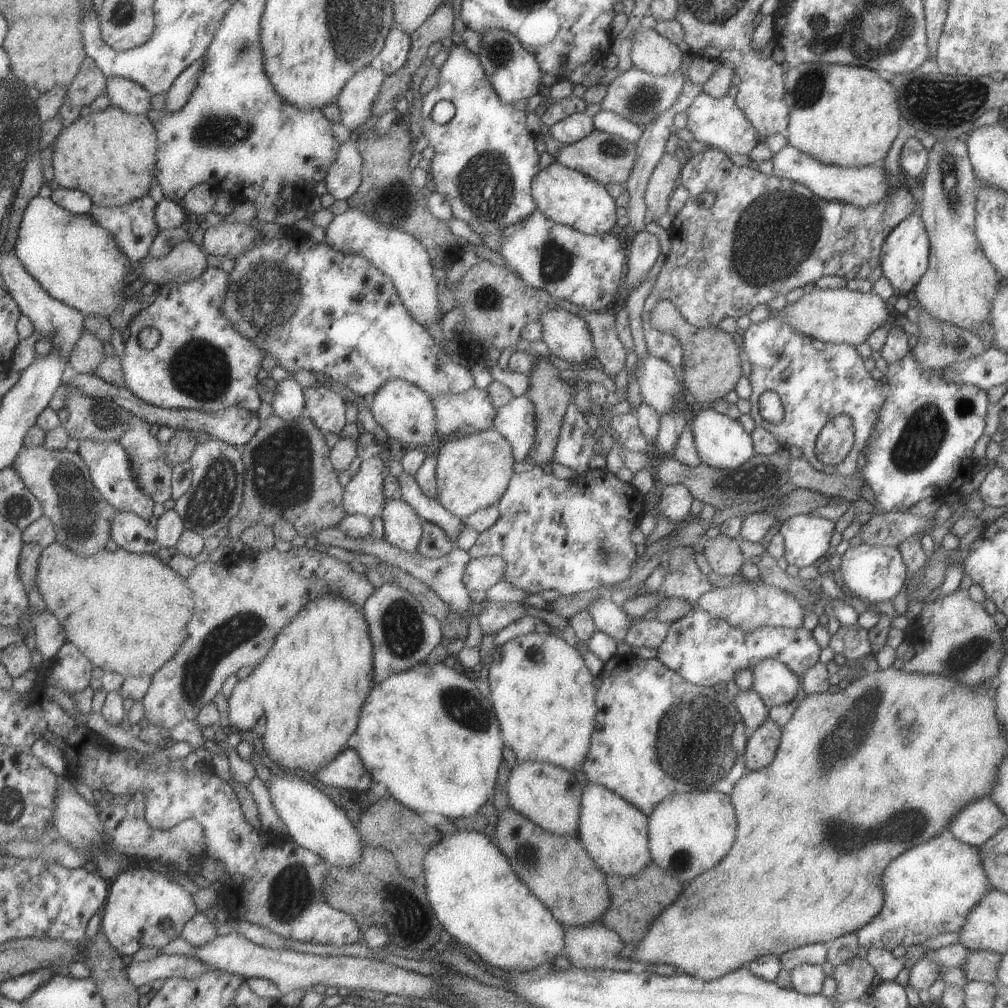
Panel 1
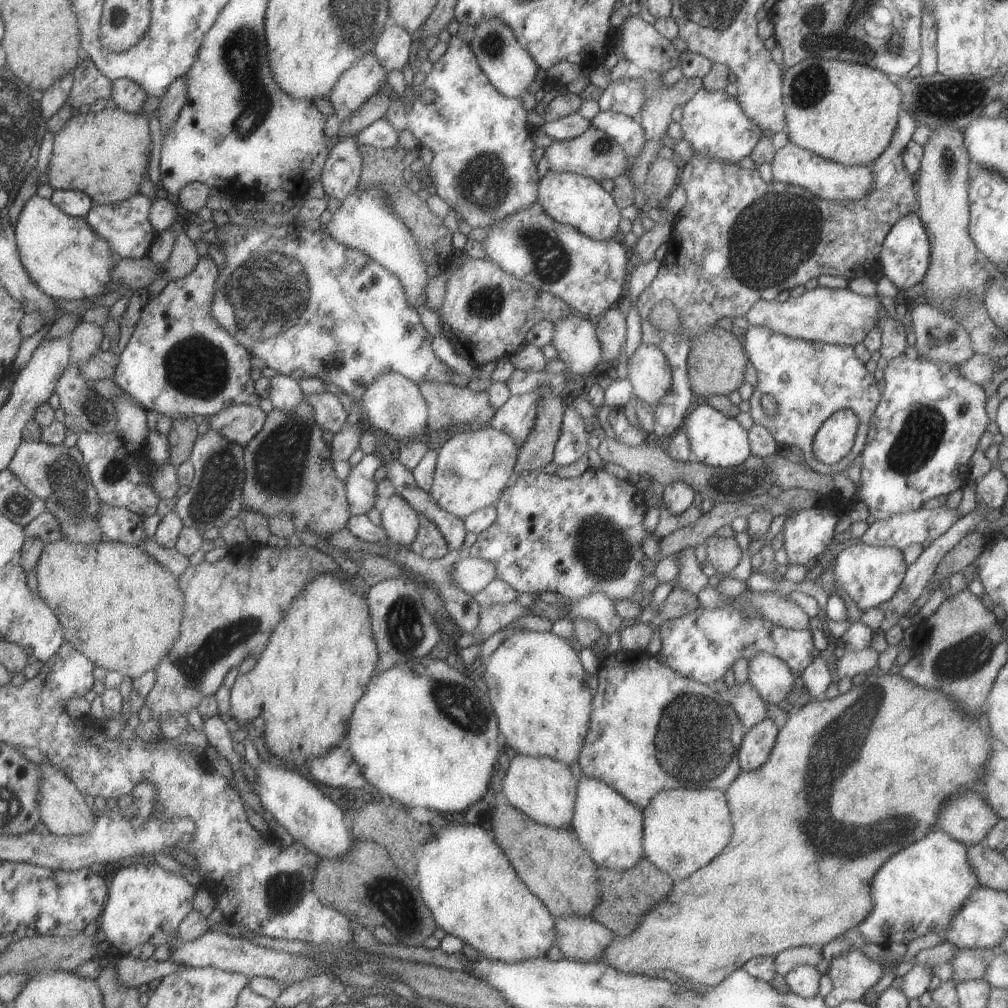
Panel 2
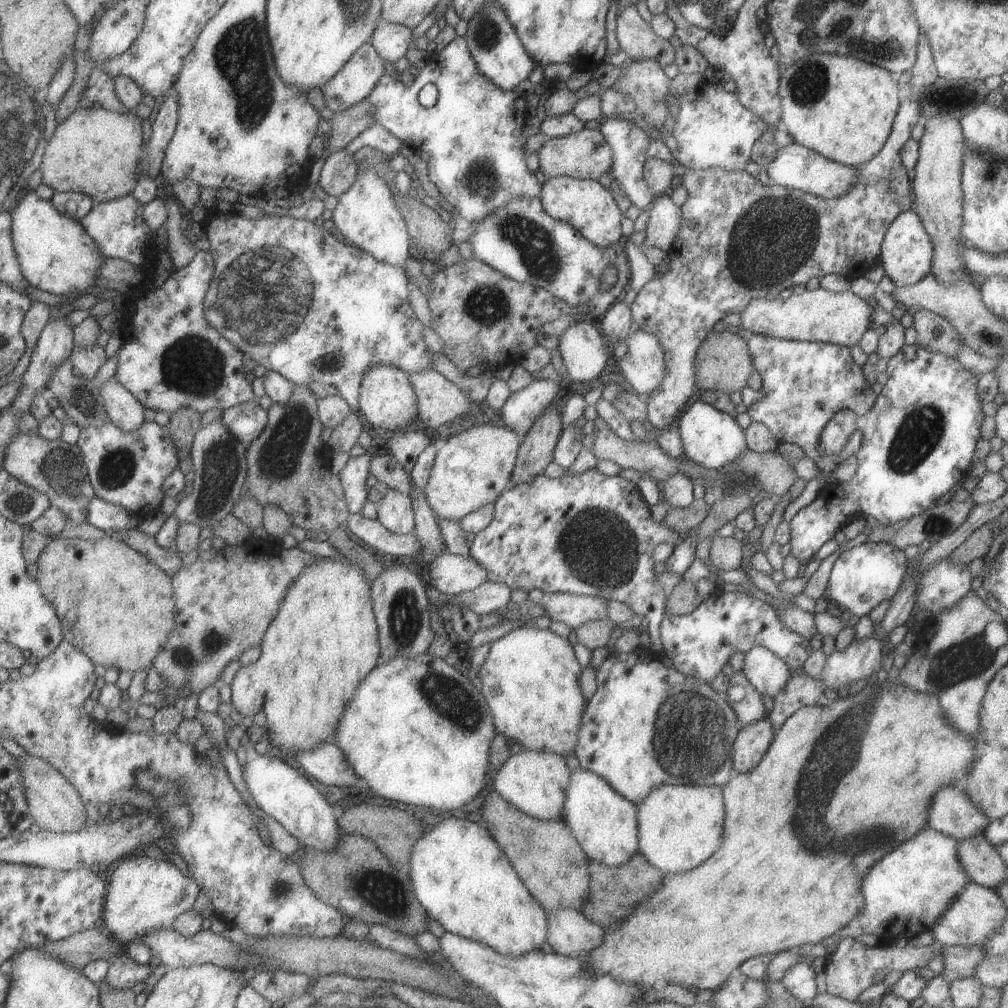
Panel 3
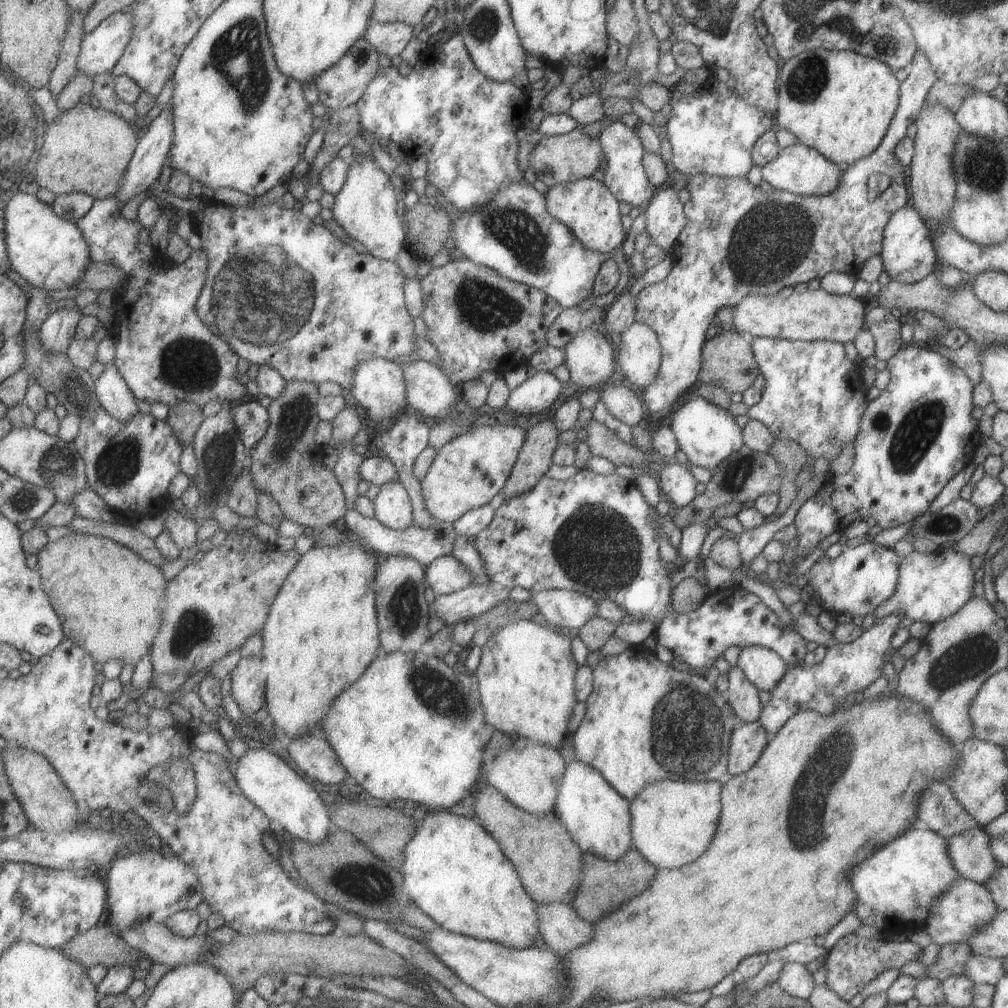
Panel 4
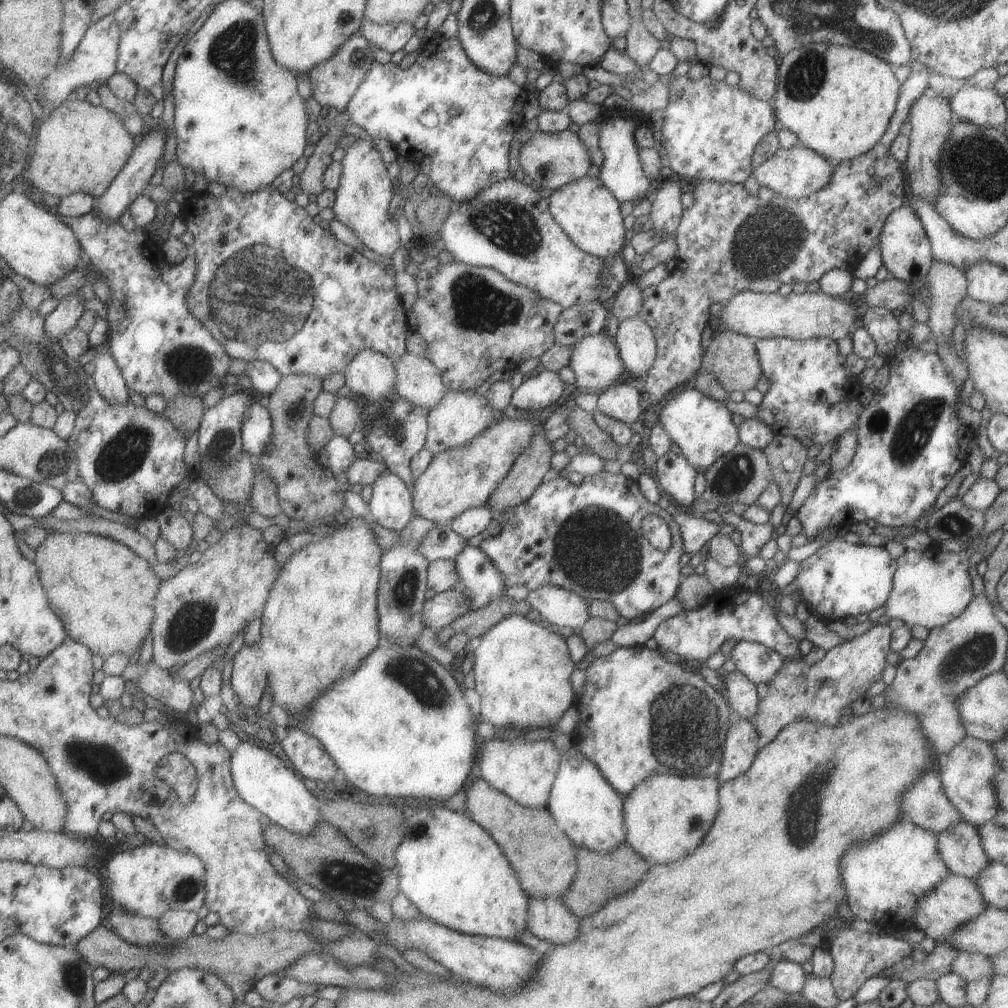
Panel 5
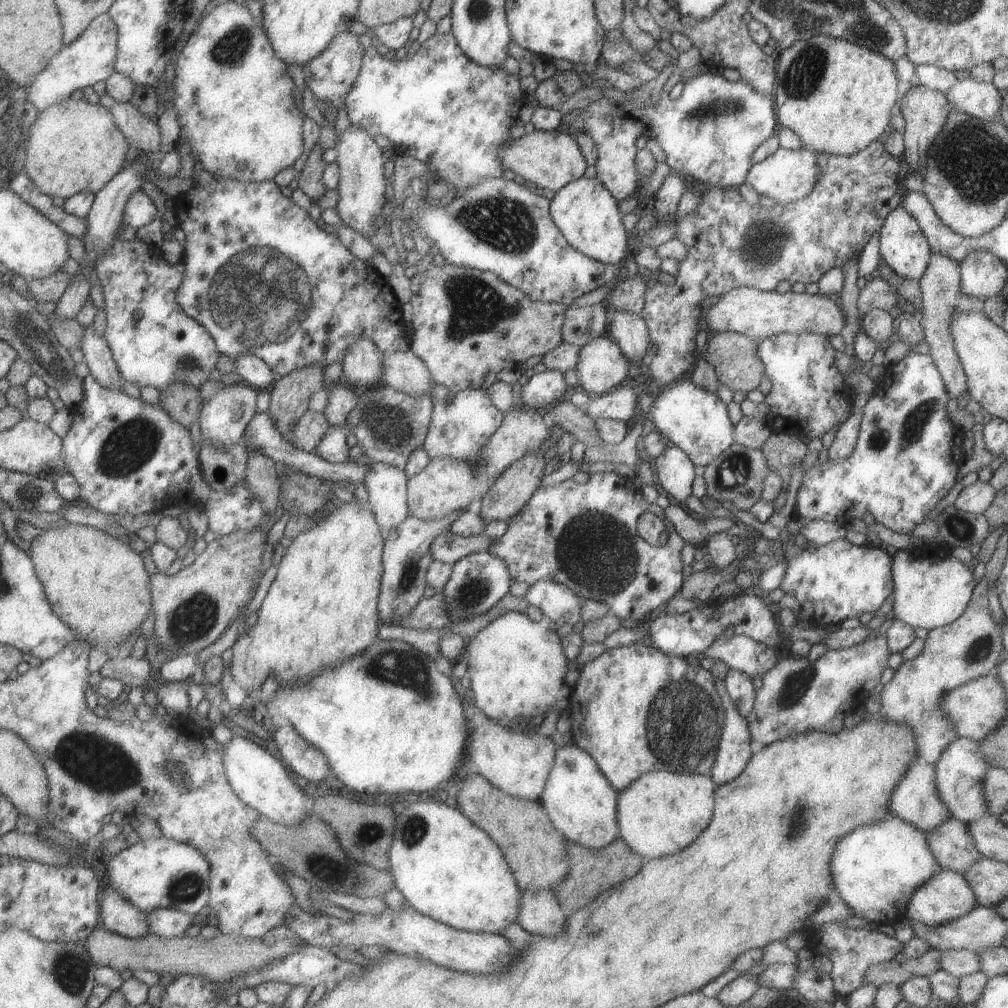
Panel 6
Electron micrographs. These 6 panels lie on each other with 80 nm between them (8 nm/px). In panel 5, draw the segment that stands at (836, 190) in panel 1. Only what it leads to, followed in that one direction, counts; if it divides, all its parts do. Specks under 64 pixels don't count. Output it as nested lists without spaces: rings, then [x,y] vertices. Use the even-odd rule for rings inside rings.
[[[801,145],[791,148],[779,147],[773,156],[769,156],[759,166],[753,167],[751,173],[759,186],[766,186],[773,193],[787,198],[805,198],[822,189],[829,182],[832,175],[832,162]]]

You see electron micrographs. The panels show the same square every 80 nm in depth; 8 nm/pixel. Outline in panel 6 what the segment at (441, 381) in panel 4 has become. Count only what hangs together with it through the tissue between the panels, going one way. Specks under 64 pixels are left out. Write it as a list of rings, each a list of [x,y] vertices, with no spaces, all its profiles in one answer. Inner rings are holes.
[[[409,349],[405,352],[382,354],[382,382],[393,390],[429,398],[435,384],[425,363]]]

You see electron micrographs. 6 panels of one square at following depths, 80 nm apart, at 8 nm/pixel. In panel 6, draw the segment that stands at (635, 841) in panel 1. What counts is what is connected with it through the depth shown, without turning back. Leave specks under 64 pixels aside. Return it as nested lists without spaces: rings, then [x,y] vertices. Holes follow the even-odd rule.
[[[571,744],[556,749],[539,804],[567,841],[595,850],[619,838],[616,819],[618,793],[602,775],[591,756]]]

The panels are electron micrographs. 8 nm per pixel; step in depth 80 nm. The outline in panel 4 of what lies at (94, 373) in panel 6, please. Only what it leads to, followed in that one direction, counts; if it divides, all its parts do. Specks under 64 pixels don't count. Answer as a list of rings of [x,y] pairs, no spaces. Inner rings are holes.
[[[111,362],[106,364],[103,373],[94,380],[93,390],[98,403],[112,419],[128,421],[138,413],[136,398]]]

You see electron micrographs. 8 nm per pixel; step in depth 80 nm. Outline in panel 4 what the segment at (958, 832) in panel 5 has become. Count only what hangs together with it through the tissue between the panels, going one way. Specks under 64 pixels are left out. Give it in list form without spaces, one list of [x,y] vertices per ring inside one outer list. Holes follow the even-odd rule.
[[[982,827],[953,835],[946,841],[952,865],[964,879],[984,884],[998,871],[999,864],[989,850],[990,838]]]

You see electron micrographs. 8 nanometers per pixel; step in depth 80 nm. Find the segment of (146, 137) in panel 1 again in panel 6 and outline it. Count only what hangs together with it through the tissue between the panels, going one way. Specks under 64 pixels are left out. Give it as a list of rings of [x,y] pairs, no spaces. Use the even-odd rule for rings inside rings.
[[[66,98],[39,111],[37,120],[28,128],[23,172],[41,192],[50,197],[66,199],[81,191],[94,195],[124,167],[131,153],[126,138],[117,128],[109,110],[99,104],[91,105],[84,98]]]

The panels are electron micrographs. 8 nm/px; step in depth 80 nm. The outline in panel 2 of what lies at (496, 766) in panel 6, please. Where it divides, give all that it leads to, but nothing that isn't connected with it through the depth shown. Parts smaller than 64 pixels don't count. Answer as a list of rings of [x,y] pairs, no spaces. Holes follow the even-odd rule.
[[[517,754],[509,760],[509,766],[501,779],[499,797],[502,797],[507,805],[520,810],[539,824],[553,828],[570,828],[577,782],[563,762],[547,756]]]

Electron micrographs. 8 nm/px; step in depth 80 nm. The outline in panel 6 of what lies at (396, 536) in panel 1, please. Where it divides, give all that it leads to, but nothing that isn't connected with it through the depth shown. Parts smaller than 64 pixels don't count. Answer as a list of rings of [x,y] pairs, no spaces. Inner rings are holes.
[[[372,461],[363,480],[368,492],[367,507],[381,530],[388,532],[409,516],[406,482],[403,471],[388,464]]]

